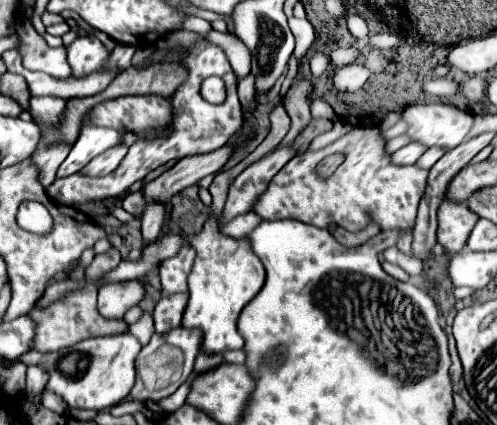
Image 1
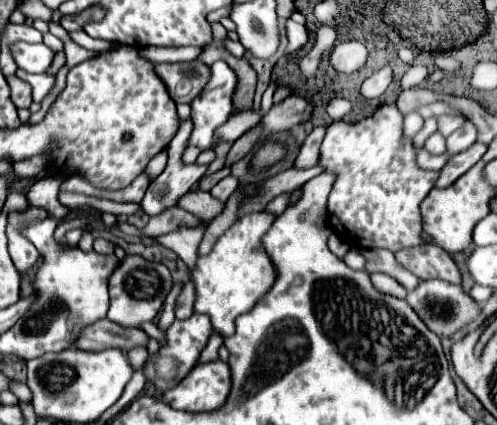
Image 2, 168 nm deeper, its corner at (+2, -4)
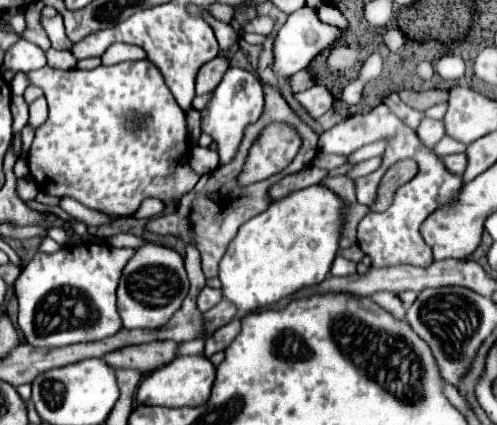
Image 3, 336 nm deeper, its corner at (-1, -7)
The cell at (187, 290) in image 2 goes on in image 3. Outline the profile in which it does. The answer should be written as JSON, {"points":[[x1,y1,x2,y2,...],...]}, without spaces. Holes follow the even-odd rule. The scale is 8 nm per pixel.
{"points":[[206,285,198,295,198,309,204,313,204,311,212,309,214,305,218,305,222,299,222,297,218,297,218,293,220,293,220,289,212,289]]}

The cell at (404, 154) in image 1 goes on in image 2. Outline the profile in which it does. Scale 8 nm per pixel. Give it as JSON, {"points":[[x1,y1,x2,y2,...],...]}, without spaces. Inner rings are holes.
{"points":[[421,148,421,150,417,150,415,160,417,160,417,166,423,168,423,170,441,170,443,164,449,160,449,154,443,154,443,156,431,156,429,152,425,152,425,150]]}

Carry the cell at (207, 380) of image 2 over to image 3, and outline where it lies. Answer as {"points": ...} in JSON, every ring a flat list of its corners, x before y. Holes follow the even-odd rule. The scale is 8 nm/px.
{"points":[[186,355,186,357,178,357,172,363,156,369,154,373,150,373,148,377,142,379,138,393,136,393,136,401,138,405,160,405,160,407,198,407,202,403,206,403,206,399,210,397,210,389,216,377,216,369,214,365,200,355]]}

